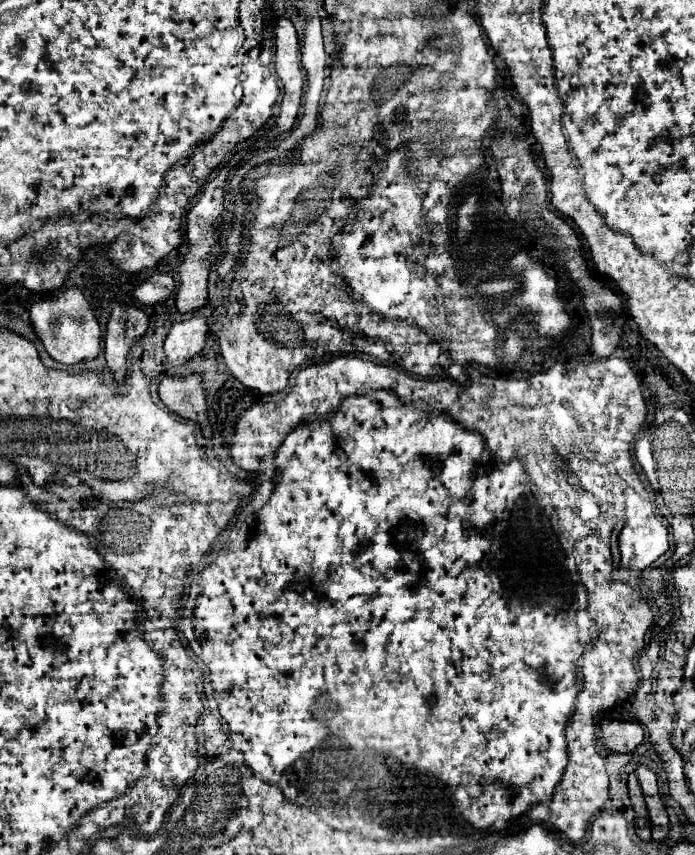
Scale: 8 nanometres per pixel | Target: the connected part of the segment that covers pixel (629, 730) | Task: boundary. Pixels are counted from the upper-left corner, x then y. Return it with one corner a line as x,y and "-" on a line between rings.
603,720
601,722
603,746
611,752
631,754
643,742
643,728
635,722

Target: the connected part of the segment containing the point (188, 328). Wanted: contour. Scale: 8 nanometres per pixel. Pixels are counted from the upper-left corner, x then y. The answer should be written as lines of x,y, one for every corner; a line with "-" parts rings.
193,316
189,320
183,320
179,324
173,324
165,338
165,354
169,364
179,366
205,346
207,338
207,318
205,316

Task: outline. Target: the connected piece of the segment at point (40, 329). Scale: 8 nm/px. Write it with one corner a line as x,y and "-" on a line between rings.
65,288
59,298
39,300
31,306
31,324
49,356
61,364
77,364
81,360
93,360
99,354
99,322
89,306
81,288

